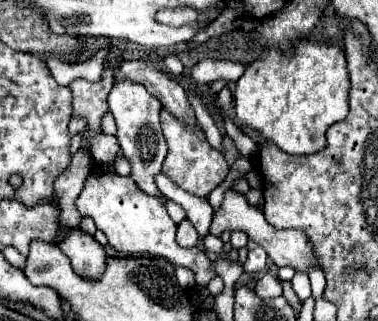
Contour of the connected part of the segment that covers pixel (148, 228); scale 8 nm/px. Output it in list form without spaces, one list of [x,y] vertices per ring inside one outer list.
[[[88,178],[82,194],[76,200],[82,216],[90,216],[96,228],[108,238],[108,244],[122,254],[150,254],[162,256],[170,264],[180,264],[196,274],[196,284],[206,286],[214,278],[208,256],[200,250],[186,250],[176,244],[176,224],[168,216],[164,204],[158,198],[146,196],[130,178]]]

